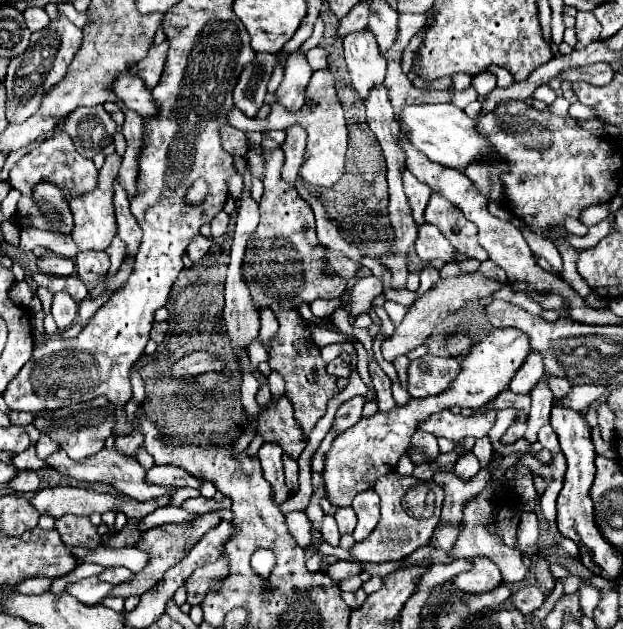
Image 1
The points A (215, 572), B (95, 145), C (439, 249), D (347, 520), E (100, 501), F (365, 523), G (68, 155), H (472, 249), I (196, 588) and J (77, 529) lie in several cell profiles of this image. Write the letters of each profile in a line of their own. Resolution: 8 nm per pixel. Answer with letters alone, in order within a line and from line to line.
A I
B
C
D
E
F
G
H
J

